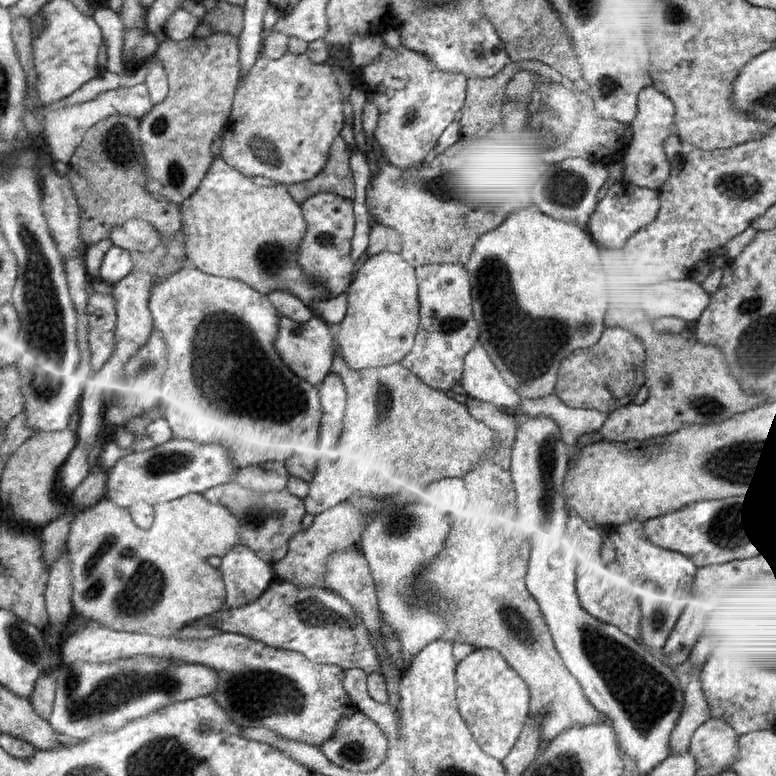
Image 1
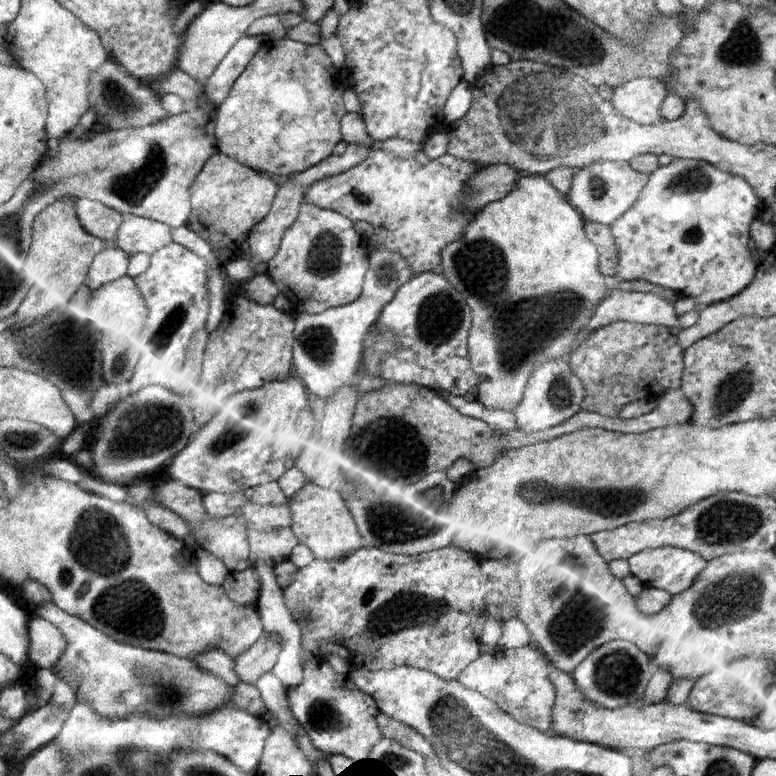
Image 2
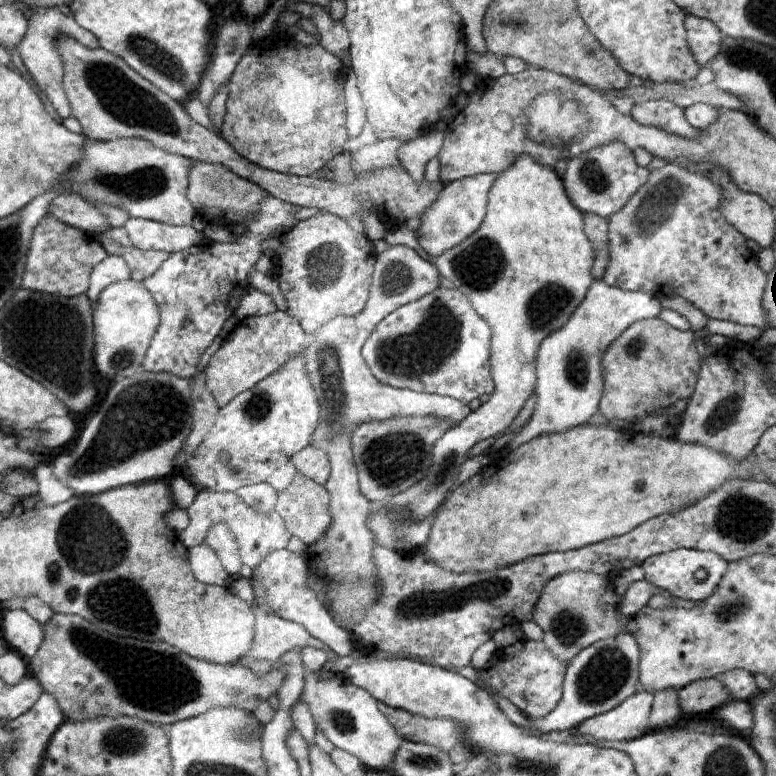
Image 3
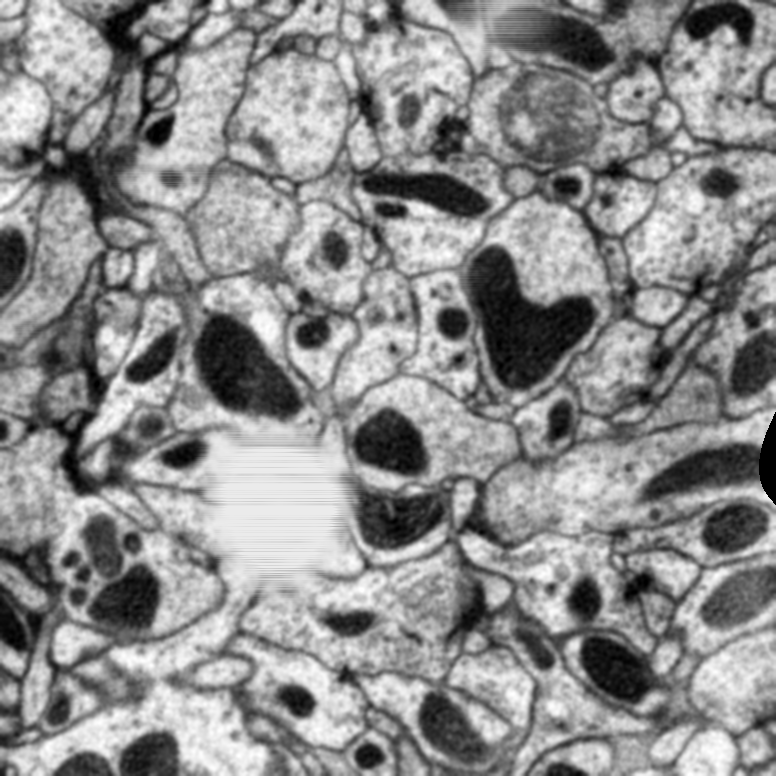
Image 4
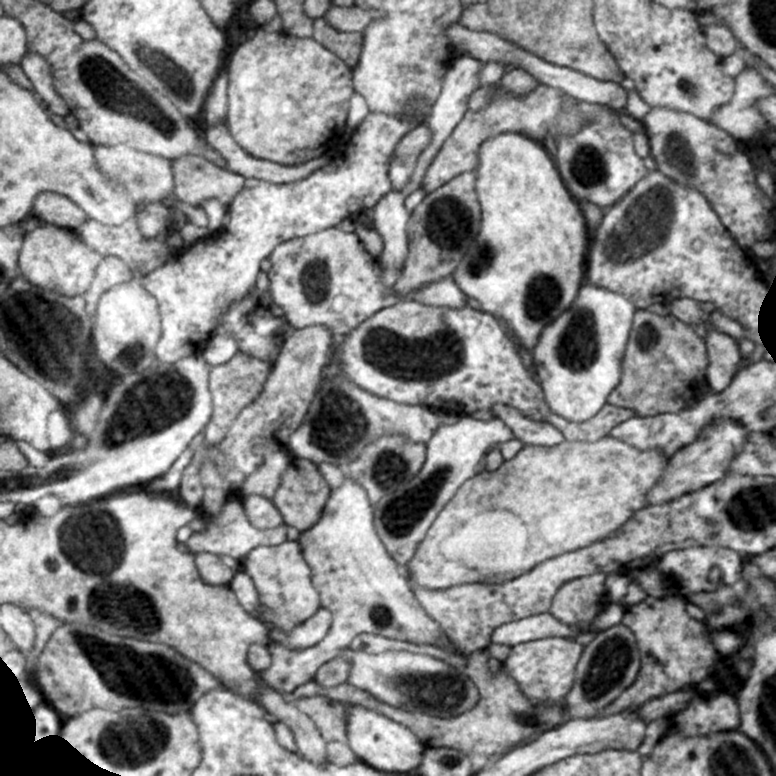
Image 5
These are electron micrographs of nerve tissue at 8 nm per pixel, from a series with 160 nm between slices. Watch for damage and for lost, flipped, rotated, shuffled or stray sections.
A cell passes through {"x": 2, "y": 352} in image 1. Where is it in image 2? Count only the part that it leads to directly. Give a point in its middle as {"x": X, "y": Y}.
{"x": 63, "y": 250}

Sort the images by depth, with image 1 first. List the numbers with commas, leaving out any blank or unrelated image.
1, 4, 2, 3, 5

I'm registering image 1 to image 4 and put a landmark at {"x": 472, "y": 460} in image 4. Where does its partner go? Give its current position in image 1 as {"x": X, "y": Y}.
{"x": 468, "y": 458}

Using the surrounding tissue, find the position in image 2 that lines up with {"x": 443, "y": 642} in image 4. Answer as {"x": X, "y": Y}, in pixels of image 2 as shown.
{"x": 448, "y": 645}

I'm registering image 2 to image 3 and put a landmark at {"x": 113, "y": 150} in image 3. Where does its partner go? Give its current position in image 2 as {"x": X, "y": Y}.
{"x": 108, "y": 147}

